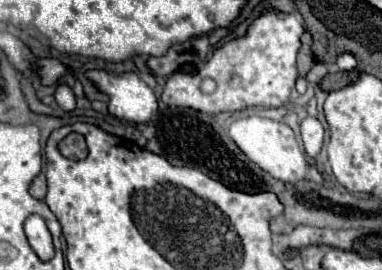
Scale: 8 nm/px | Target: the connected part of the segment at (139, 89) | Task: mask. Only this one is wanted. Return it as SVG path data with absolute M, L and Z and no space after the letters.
M89 71L87 77L109 95L109 113L119 119L145 123L157 111L157 99L153 91L137 73L113 77L105 71Z

